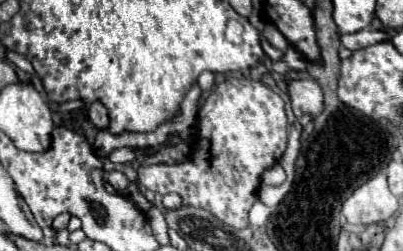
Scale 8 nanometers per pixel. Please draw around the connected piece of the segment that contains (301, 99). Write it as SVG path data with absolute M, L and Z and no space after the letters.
M299 79L289 83L289 97L293 113L301 119L303 113L321 113L324 109L324 95L315 79Z

